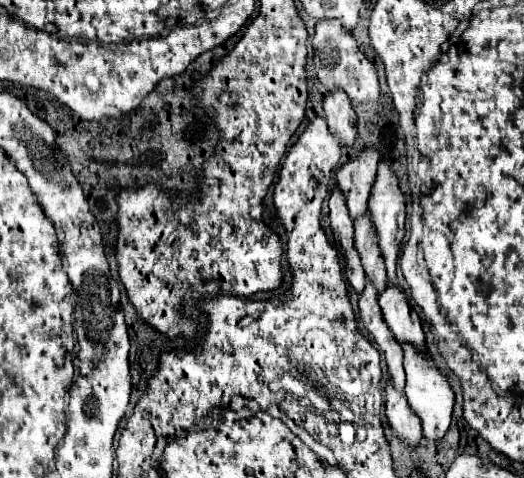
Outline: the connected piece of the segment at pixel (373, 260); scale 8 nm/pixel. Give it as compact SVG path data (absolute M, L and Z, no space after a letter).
M368 213L354 221L354 229L356 229L356 251L360 253L366 277L372 281L372 285L376 287L378 295L382 293L382 289L388 287L388 279L386 279L386 267L384 267L384 259L380 255L378 243L376 243L376 233L374 227L368 219Z

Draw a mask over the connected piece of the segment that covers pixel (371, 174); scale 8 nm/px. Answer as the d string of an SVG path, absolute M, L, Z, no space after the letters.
M366 149L360 157L344 163L336 171L338 189L346 199L346 207L352 219L358 219L368 209L368 199L372 195L372 185L376 179L380 155L374 149Z

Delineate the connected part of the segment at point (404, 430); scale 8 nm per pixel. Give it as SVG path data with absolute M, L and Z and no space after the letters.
M388 381L386 385L386 417L390 427L396 431L398 439L404 441L408 449L416 449L422 439L420 419L412 413L406 397L402 397Z

